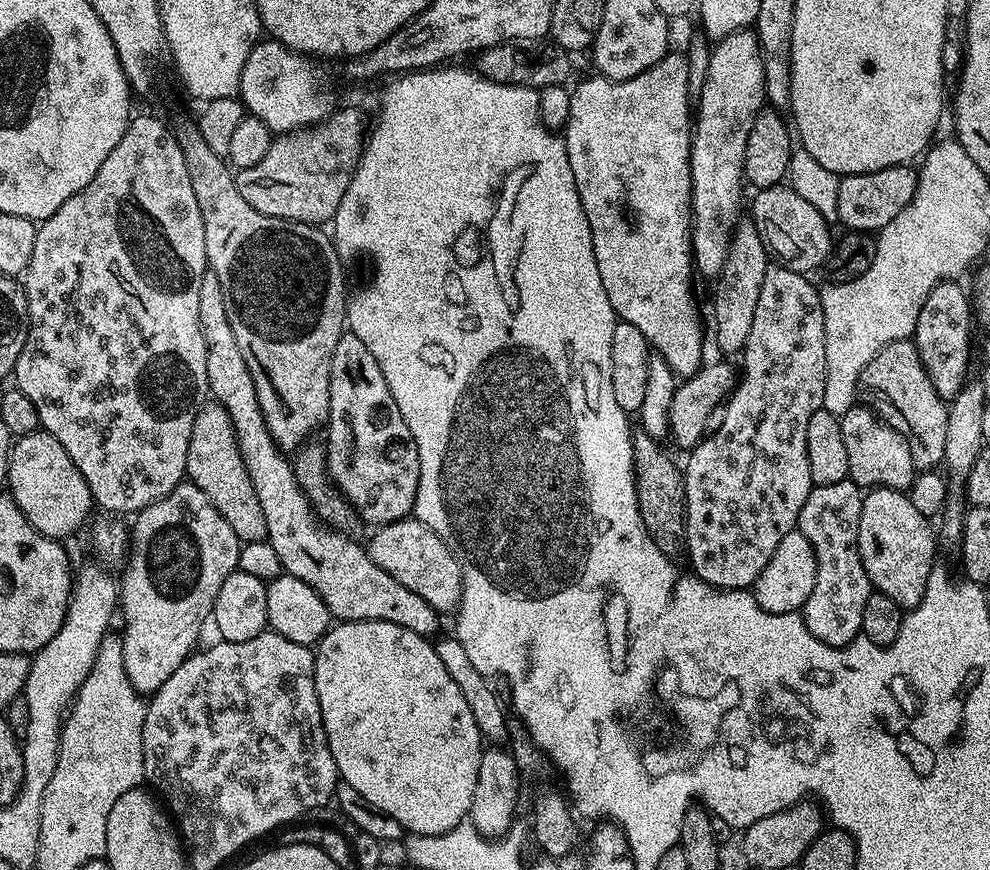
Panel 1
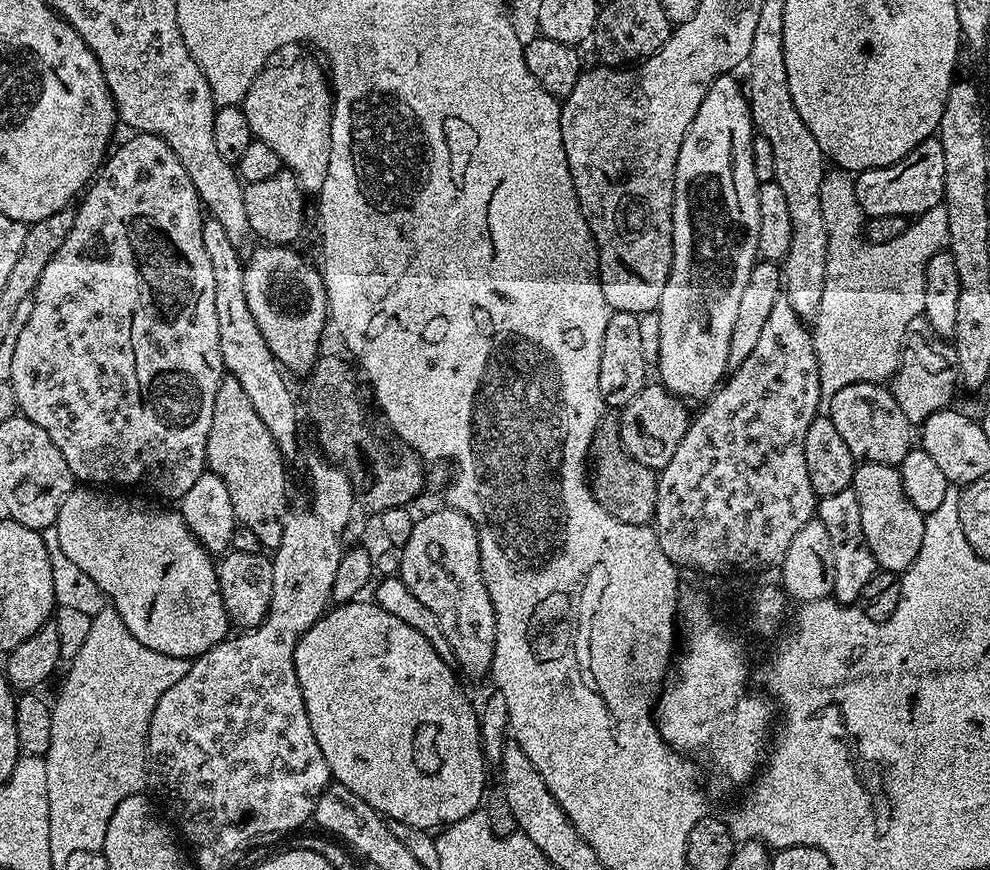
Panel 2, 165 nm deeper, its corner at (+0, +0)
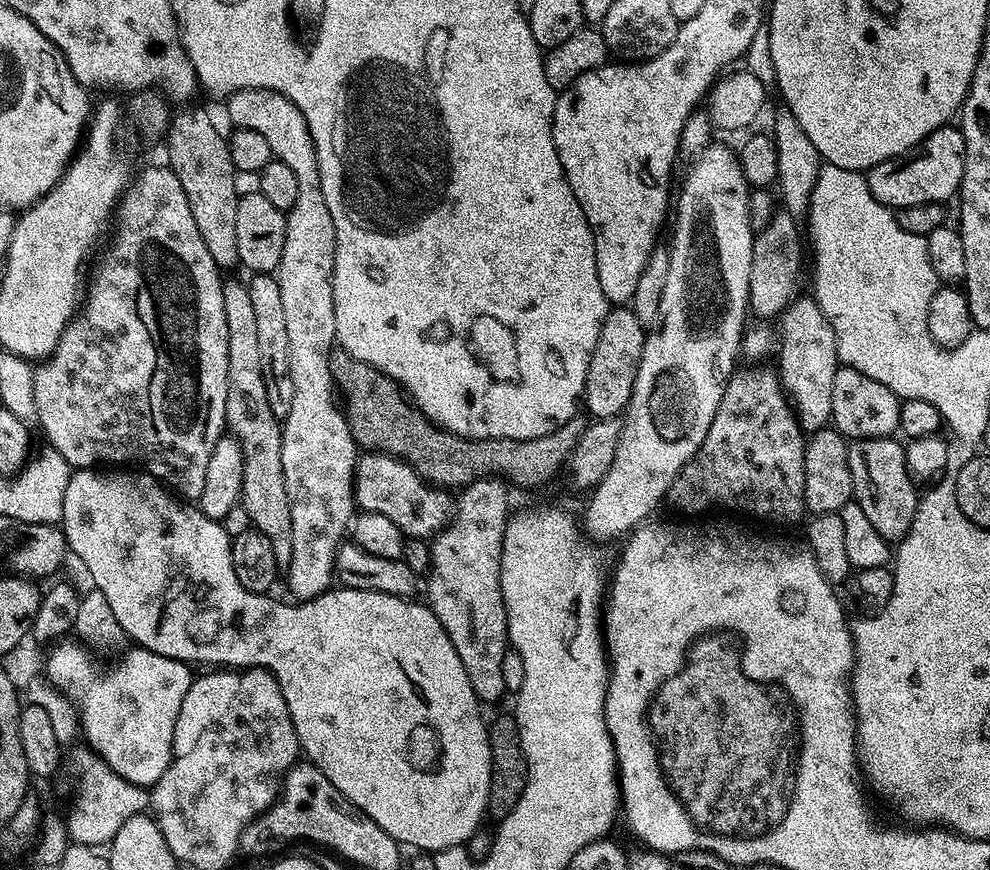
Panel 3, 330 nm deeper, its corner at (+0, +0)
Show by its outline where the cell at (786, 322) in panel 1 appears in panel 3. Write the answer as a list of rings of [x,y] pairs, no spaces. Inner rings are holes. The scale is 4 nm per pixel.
[[[744,366],[733,372],[728,380],[726,390],[722,394],[722,402],[718,402],[718,414],[714,414],[714,422],[710,422],[710,430],[706,430],[706,438],[702,442],[702,446],[698,446],[698,450],[694,454],[694,458],[690,458],[690,462],[686,462],[686,466],[674,478],[674,482],[670,486],[666,497],[667,503],[672,503],[680,512],[685,512],[685,517],[696,518],[699,512],[704,512],[707,508],[712,508],[717,504],[720,508],[725,508],[728,512],[740,511],[744,516],[753,516],[756,520],[765,520],[768,524],[796,524],[800,519],[803,521],[806,516],[804,506],[804,487],[806,486],[806,474],[804,473],[804,446],[806,443],[806,433],[801,428],[795,412],[792,410],[791,404],[788,402],[788,395],[784,393],[784,387],[780,385],[780,377],[777,369],[764,368],[768,366]]]

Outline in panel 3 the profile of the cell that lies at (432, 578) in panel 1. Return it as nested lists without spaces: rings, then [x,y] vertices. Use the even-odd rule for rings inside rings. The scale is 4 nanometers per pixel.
[[[485,478],[469,484],[455,497],[452,519],[431,537],[431,567],[426,573],[426,603],[450,634],[476,699],[485,705],[506,696],[502,658],[509,647],[508,615],[502,598],[500,563],[510,515],[507,487],[503,479]]]

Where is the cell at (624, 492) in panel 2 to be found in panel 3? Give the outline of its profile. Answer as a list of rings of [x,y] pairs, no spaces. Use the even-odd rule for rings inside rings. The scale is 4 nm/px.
[[[343,350],[332,351],[328,365],[330,366],[333,385],[338,389],[339,395],[340,392],[344,395],[342,411],[348,417],[348,425],[357,445],[370,452],[384,452],[388,456],[404,460],[422,479],[445,490],[453,490],[452,488],[463,490],[476,480],[488,477],[507,478],[513,485],[516,483],[520,488],[540,488],[543,484],[550,483],[559,472],[561,475],[562,469],[567,465],[568,458],[578,442],[578,438],[585,432],[590,423],[587,415],[577,414],[560,428],[555,428],[549,436],[539,436],[537,440],[472,440],[468,436],[459,436],[438,427],[425,412],[420,411],[412,403],[398,381],[390,379],[389,376],[384,376],[377,368],[354,358],[348,352]]]

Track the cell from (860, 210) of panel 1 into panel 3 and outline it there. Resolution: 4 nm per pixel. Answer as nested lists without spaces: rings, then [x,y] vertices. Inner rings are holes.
[[[959,127],[939,128],[906,154],[878,162],[878,166],[868,169],[870,194],[880,204],[893,210],[902,206],[922,206],[922,202],[944,204],[959,193],[965,162],[966,142]]]

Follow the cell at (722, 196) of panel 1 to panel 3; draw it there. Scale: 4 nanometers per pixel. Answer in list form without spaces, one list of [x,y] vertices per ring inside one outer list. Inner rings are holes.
[[[709,143],[695,157],[692,169],[680,192],[680,202],[674,206],[676,230],[670,243],[670,271],[666,274],[666,287],[662,289],[660,319],[654,330],[644,337],[642,362],[632,397],[622,416],[618,450],[610,470],[591,489],[588,509],[582,516],[582,528],[596,540],[623,537],[640,527],[648,516],[667,497],[674,478],[694,458],[698,446],[718,414],[718,402],[726,390],[728,380],[737,371],[740,341],[746,331],[744,319],[749,319],[748,291],[750,290],[750,258],[754,250],[754,233],[750,222],[748,198],[750,189],[740,169],[740,157],[724,144]]]

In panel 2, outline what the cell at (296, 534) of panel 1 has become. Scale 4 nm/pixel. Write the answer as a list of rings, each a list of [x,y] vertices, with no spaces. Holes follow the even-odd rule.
[[[211,218],[205,219],[202,226],[202,246],[214,270],[214,311],[218,313],[218,346],[222,346],[224,371],[238,378],[258,418],[262,418],[266,430],[276,439],[278,450],[284,457],[292,458],[296,452],[296,400],[284,381],[285,373],[274,354],[270,354],[270,346],[266,346],[266,338],[262,338],[262,330],[258,330],[258,322],[254,322],[254,314],[250,314],[241,253],[230,242],[222,222]]]

